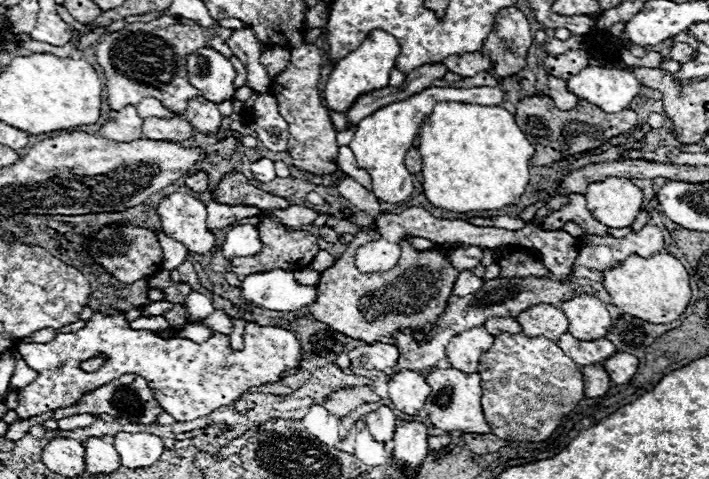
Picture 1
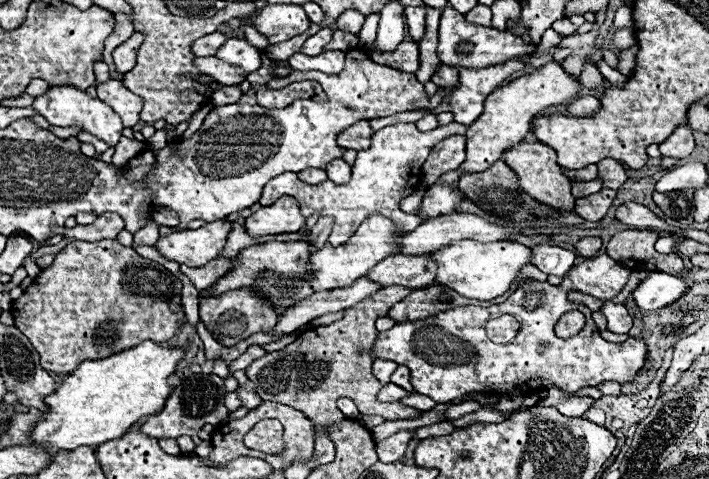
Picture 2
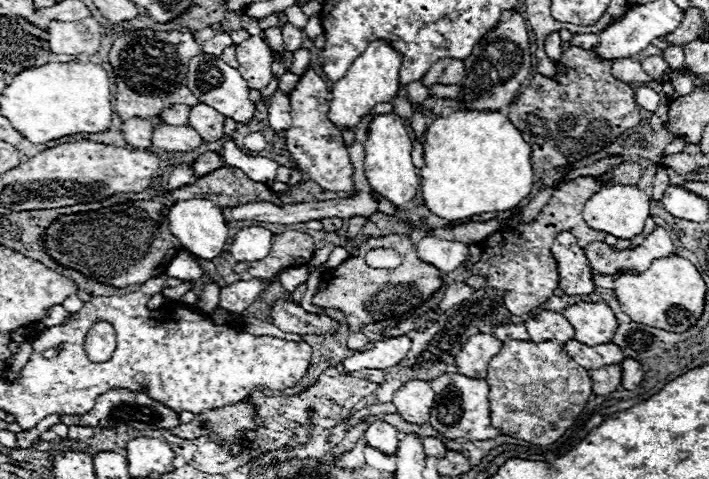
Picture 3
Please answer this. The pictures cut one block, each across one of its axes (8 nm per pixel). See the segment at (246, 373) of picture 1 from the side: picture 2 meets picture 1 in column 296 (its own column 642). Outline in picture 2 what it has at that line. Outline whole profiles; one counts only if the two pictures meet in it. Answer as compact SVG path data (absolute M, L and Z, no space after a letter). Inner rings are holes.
M600 254L588 258L582 264L574 266L562 284L552 286L547 281L522 280L514 294L496 306L476 308L460 306L428 316L414 322L398 322L390 330L378 332L372 346L372 358L392 360L410 370L410 382L418 394L430 396L438 404L446 404L454 398L460 398L470 392L496 392L508 394L512 390L522 390L524 394L536 394L542 388L558 386L564 392L578 392L586 386L598 386L600 382L630 382L644 366L646 344L638 338L628 338L622 344L606 342L600 338L600 332L592 319L592 312L585 305L568 300L570 290L588 292L596 298L616 296L630 278L630 268L624 268L610 256ZM526 292L542 292L542 304L536 310L522 308L522 296ZM580 310L585 317L584 328L576 336L564 340L554 334L556 318L564 312ZM510 314L520 322L518 336L508 344L494 344L486 336L486 322ZM540 344L548 344L540 352Z

